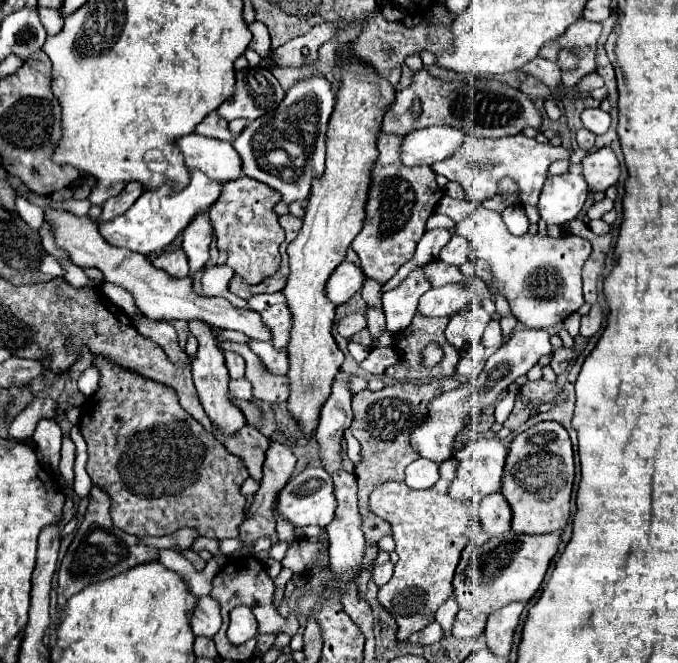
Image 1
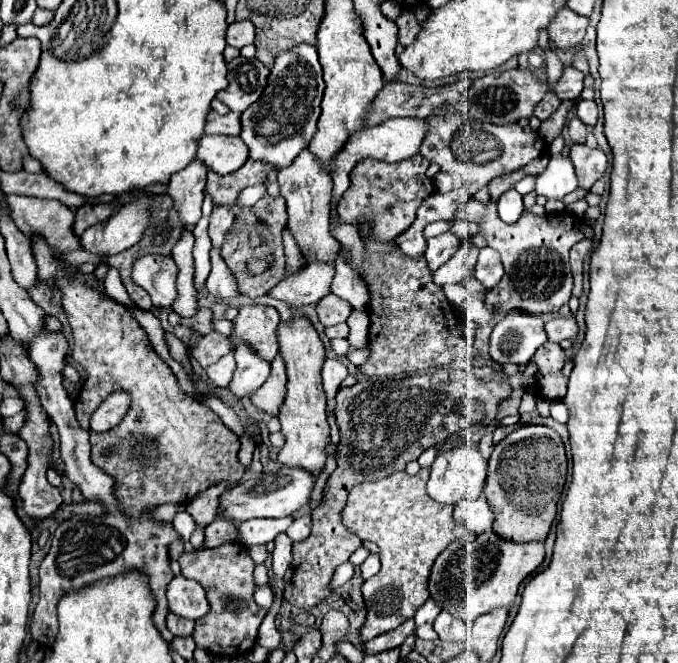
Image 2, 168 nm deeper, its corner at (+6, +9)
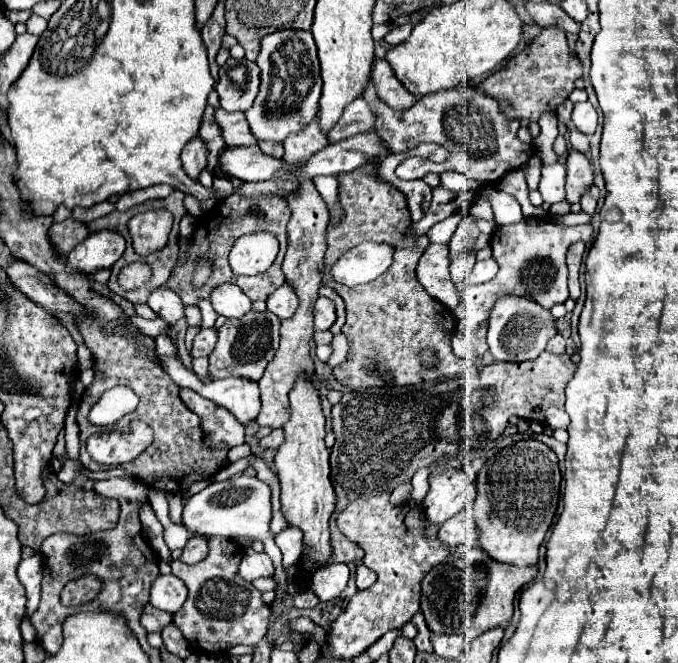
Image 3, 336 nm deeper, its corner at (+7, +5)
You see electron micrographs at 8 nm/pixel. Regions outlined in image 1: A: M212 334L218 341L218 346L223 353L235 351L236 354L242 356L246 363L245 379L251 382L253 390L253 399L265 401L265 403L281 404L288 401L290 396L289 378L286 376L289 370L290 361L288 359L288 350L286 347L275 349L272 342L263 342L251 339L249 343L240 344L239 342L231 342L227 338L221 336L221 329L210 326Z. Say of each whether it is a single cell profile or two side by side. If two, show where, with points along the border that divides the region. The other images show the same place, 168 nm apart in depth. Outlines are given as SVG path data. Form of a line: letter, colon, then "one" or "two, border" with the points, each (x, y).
A: two, border (248, 343), (250, 349), (272, 372), (285, 375)

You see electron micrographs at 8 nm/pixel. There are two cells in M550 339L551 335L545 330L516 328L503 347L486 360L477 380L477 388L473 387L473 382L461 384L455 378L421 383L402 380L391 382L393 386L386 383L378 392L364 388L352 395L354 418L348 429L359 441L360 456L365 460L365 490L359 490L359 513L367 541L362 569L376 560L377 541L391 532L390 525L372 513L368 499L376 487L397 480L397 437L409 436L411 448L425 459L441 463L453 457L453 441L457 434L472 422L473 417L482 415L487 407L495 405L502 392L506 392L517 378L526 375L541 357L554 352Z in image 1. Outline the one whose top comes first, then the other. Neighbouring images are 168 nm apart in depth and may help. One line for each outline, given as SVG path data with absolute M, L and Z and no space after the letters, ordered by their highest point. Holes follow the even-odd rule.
M516 328L512 335L506 339L503 347L496 350L486 360L485 367L477 380L477 388L473 387L473 382L465 382L465 384L460 384L458 388L442 392L433 398L430 405L427 405L426 417L418 423L414 431L410 431L409 444L411 444L411 448L420 457L437 463L453 457L453 441L457 434L469 422L472 422L473 417L482 415L487 407L495 405L502 392L506 392L508 386L517 378L526 375L535 364L538 364L541 357L554 352L550 339L551 335L545 330Z
M443 378L441 380L425 380L425 382L414 383L408 380L386 383L378 392L364 388L352 395L352 409L354 418L348 429L354 438L359 441L361 452L365 460L365 490L359 490L359 513L362 517L362 530L367 541L362 569L370 562L376 560L378 547L377 541L383 536L390 535L390 525L380 516L372 513L368 506L369 496L372 490L385 482L397 480L397 437L409 436L418 423L426 417L427 405L433 398L442 392L458 388L461 382L455 378Z

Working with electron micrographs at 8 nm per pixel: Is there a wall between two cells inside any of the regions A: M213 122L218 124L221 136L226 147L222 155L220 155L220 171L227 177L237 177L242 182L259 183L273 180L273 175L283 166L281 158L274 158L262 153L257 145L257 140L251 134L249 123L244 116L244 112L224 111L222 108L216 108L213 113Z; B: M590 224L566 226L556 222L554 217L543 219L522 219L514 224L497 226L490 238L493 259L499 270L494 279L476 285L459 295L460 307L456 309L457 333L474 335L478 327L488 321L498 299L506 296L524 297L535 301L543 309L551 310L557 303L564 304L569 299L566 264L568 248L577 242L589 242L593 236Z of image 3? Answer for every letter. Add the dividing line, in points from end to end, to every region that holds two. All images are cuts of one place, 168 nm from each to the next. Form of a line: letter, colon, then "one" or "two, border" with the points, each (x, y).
A: two, border (256, 144), (241, 145), (226, 146)
B: one

